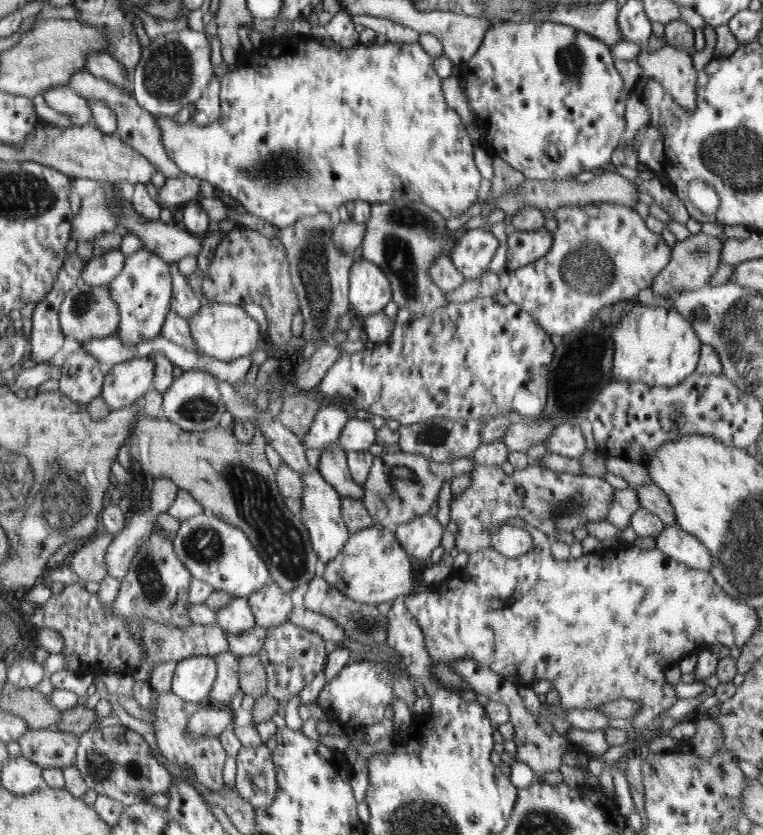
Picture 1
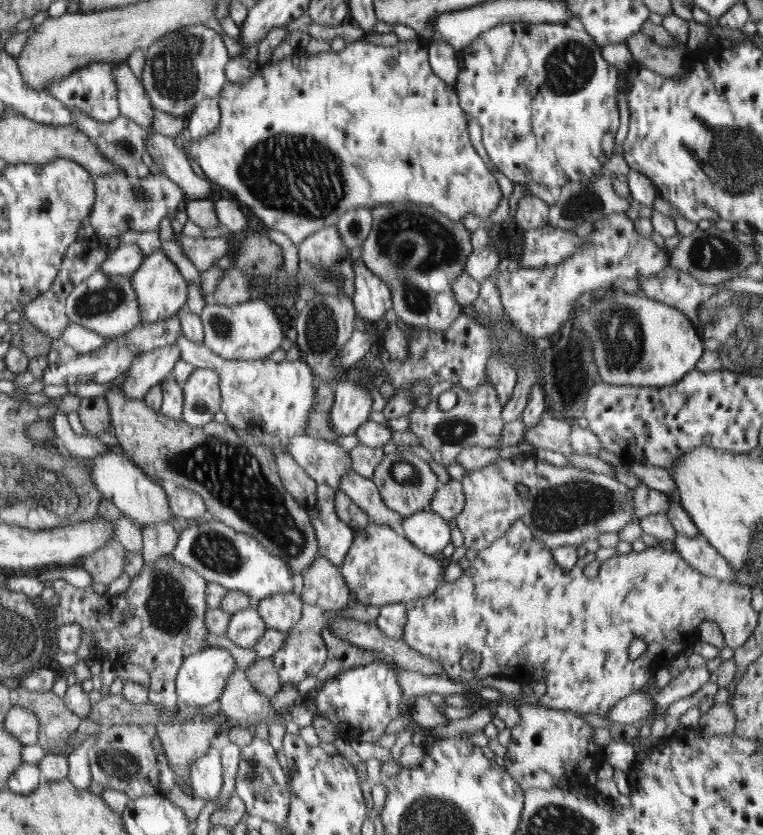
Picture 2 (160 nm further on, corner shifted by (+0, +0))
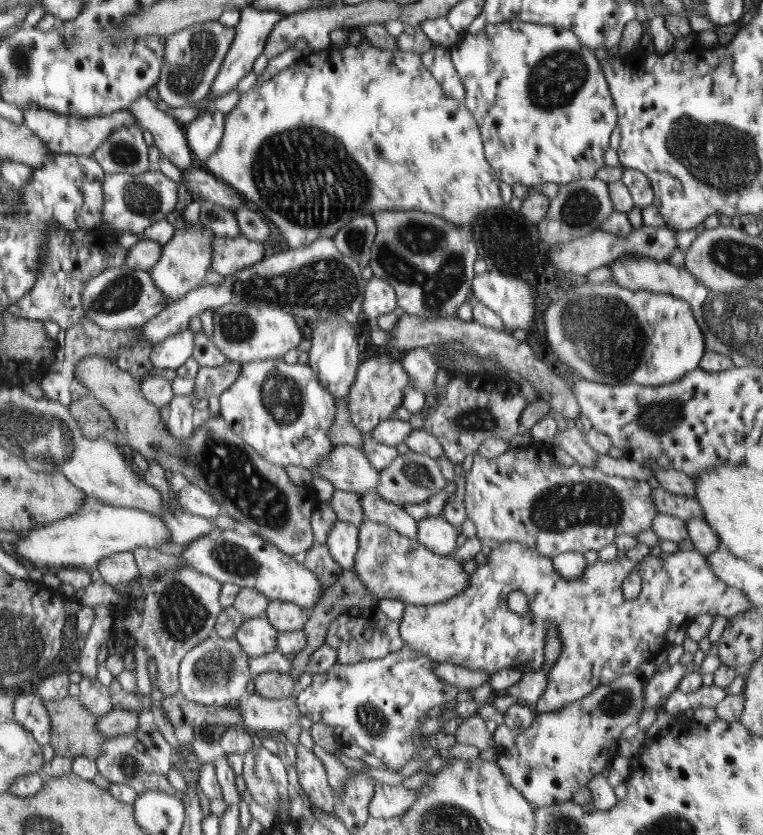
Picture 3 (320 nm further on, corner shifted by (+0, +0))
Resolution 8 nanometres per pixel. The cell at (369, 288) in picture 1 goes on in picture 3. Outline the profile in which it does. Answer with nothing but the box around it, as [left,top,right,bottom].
[362,277,397,322]

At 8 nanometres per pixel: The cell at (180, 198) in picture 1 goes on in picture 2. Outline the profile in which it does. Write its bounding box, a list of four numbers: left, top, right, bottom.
[90,171,183,239]

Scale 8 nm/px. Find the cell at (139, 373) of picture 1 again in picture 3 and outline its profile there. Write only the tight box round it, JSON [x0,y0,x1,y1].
[151,328,194,370]

